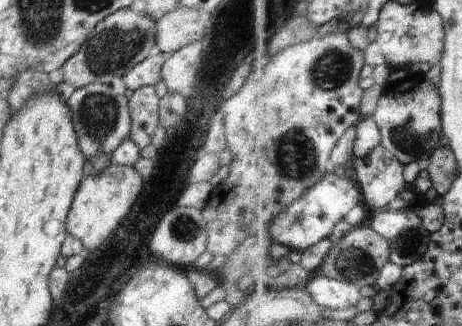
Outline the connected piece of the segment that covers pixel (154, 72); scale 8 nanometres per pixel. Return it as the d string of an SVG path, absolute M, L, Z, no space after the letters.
M154 52L147 59L135 64L122 77L127 88L135 91L142 87L154 87L162 79L162 67L169 54Z

